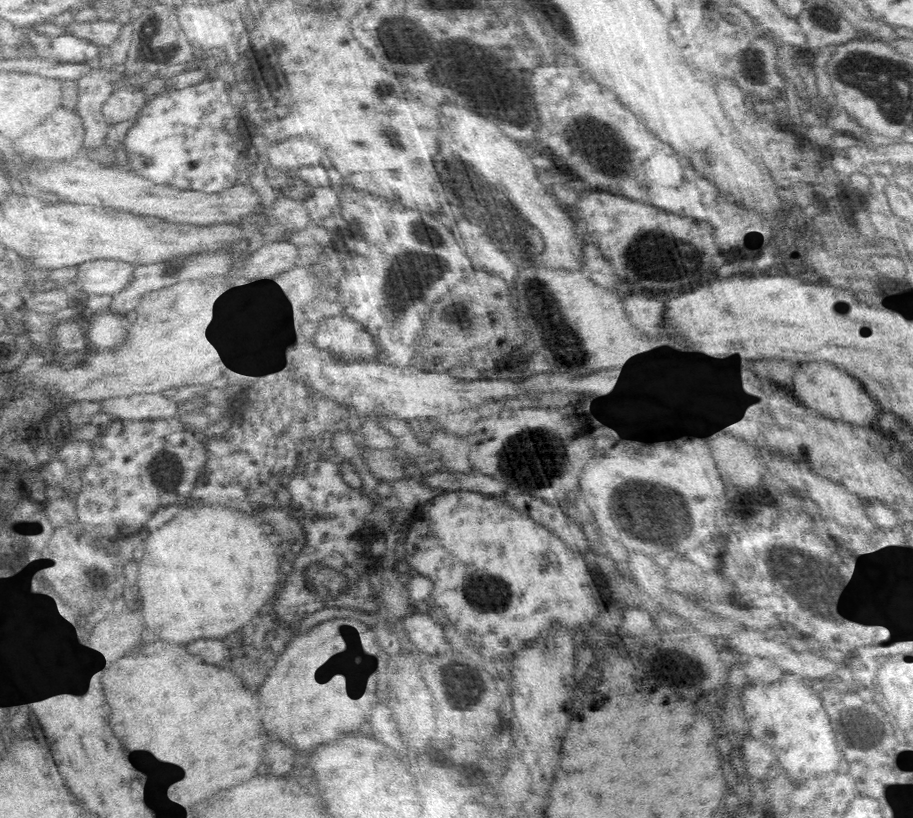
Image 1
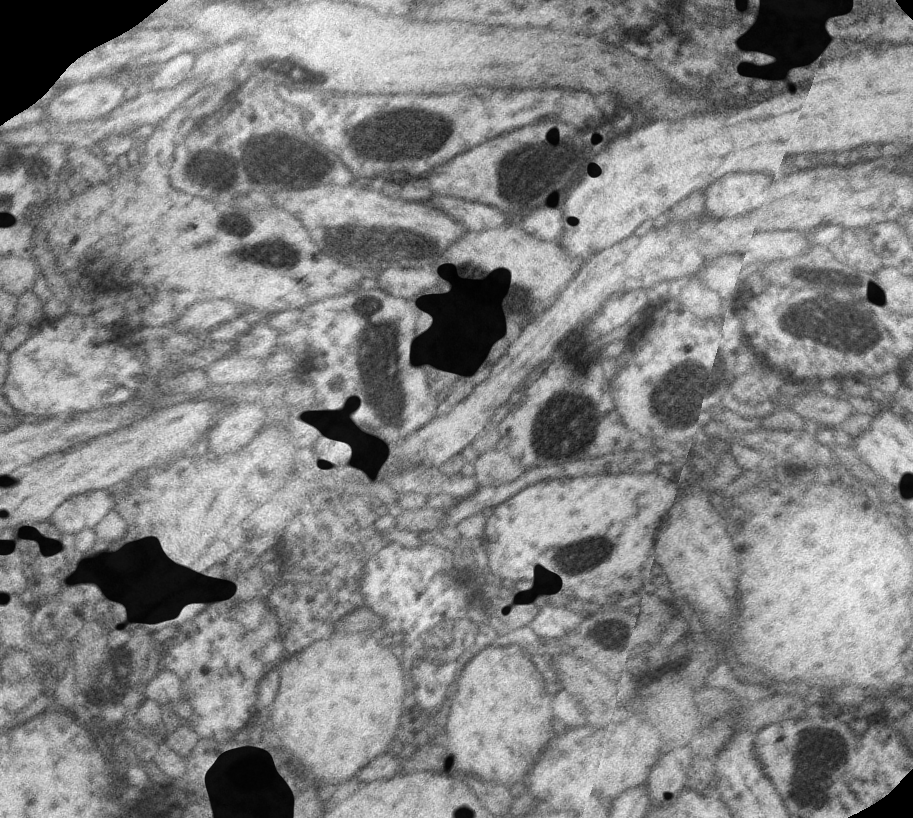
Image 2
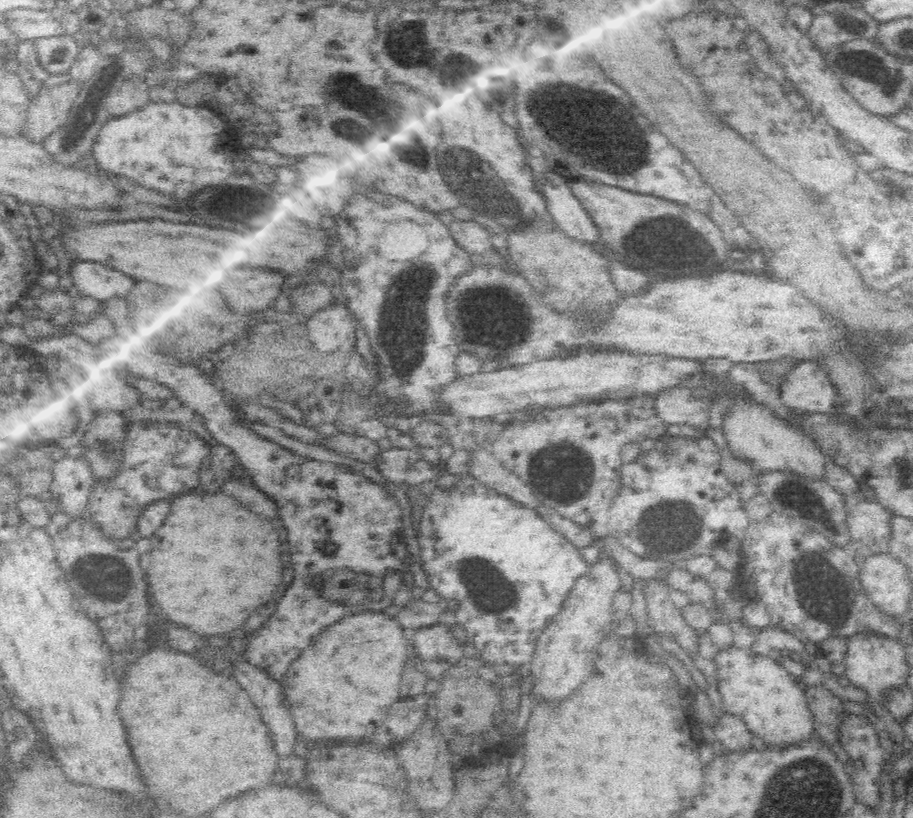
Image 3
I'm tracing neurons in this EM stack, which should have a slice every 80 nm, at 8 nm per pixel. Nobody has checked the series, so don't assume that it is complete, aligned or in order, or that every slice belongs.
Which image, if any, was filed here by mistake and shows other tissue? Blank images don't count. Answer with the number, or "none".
none

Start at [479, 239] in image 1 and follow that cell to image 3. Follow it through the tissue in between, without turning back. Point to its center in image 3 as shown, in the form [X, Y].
[472, 236]

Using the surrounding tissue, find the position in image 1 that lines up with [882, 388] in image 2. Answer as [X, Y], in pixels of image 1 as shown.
[813, 657]

